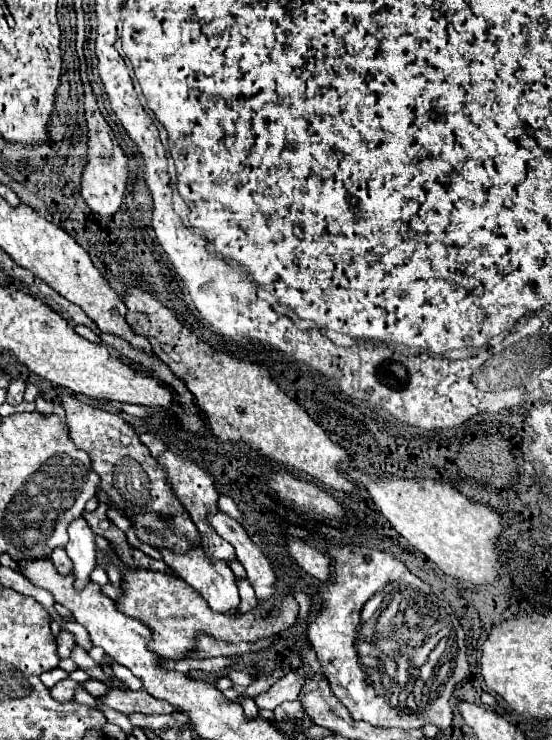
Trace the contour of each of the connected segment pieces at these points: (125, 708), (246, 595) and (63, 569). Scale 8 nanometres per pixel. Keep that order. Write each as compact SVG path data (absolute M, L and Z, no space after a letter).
M110 689L110 693L102 699L108 707L130 715L130 713L146 713L146 715L156 715L156 713L176 713L178 709L172 707L170 703L164 703L156 697L152 697L146 691L120 691L120 689Z
M236 579L236 583L238 583L238 589L240 589L240 607L238 609L242 613L248 613L248 611L252 611L256 607L258 599L256 599L256 595L252 591L252 585L246 579Z
M64 547L54 549L52 555L50 555L50 559L52 559L52 563L54 563L54 567L56 567L56 571L58 571L60 575L68 575L68 573L72 571L72 561L68 559Z

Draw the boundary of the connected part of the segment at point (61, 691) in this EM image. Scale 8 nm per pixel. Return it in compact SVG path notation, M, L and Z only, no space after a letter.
M64 679L64 681L60 681L56 687L52 687L50 693L52 693L52 697L54 697L56 701L72 701L76 687L78 687L76 681Z

